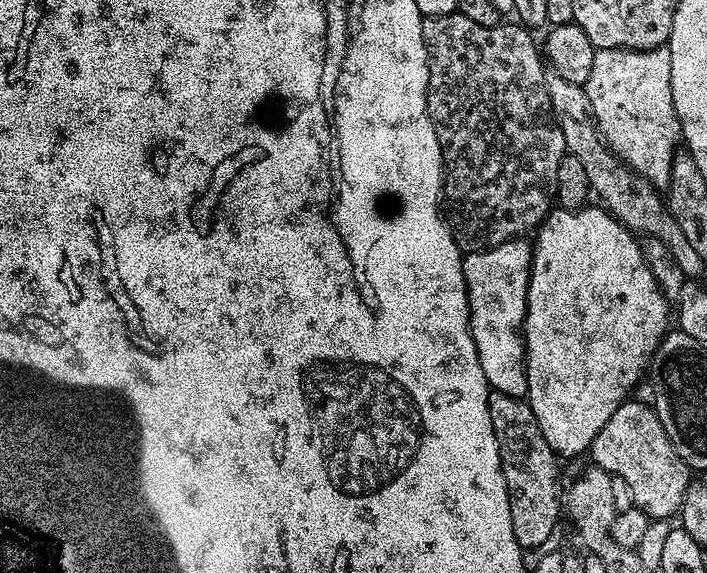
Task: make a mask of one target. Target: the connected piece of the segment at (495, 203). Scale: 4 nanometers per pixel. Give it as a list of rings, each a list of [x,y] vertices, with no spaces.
[[[455,11],[449,16],[429,16],[422,26],[422,38],[428,51],[428,116],[434,126],[434,134],[438,138],[440,158],[442,161],[442,196],[452,196],[460,200],[458,204],[442,202],[446,209],[446,223],[454,242],[460,247],[461,253],[484,252],[487,248],[498,246],[507,240],[523,237],[524,232],[531,233],[537,226],[543,224],[544,217],[554,208],[556,183],[558,182],[558,162],[567,153],[566,138],[562,138],[562,130],[556,125],[556,117],[552,114],[550,98],[544,85],[546,71],[541,49],[532,41],[527,27],[519,23],[501,22],[494,26],[478,26],[478,22],[470,22],[461,12]]]

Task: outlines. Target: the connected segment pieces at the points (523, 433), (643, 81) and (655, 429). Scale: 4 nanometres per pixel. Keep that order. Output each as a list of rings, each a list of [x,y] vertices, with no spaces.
[[[489,391],[488,409],[500,451],[502,474],[508,484],[510,522],[514,526],[514,538],[521,550],[543,549],[543,544],[555,532],[560,516],[562,520],[561,461],[550,442],[542,438],[542,426],[538,426],[534,410],[527,399]]]
[[[661,46],[651,48],[648,52],[631,52],[629,48],[601,48],[594,54],[594,66],[590,69],[590,78],[587,84],[583,85],[586,95],[588,95],[588,107],[591,111],[593,121],[604,141],[632,171],[637,172],[639,176],[644,176],[653,186],[667,185],[672,169],[672,158],[677,151],[678,137],[681,135],[680,121],[676,119],[676,107],[672,101],[672,79],[670,78],[670,54],[667,47]]]
[[[636,398],[620,405],[618,410],[598,430],[590,449],[595,467],[622,478],[630,486],[632,503],[641,508],[653,521],[675,517],[682,506],[682,494],[690,482],[688,464],[670,442],[662,422],[656,417],[655,407],[639,404]]]

